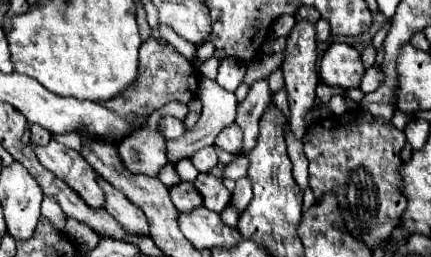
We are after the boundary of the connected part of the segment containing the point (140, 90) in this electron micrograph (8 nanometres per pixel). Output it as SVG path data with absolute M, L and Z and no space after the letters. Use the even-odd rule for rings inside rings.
M148 37L140 47L138 85L128 89L128 93L122 93L120 97L114 97L110 103L102 103L102 105L116 109L116 113L134 115L138 123L144 123L144 119L152 111L160 109L162 105L166 105L170 101L180 101L180 103L192 101L196 97L196 91L198 91L198 73L196 73L192 61L186 59L184 55L180 55L166 39ZM192 73L194 73L194 77L192 77Z

